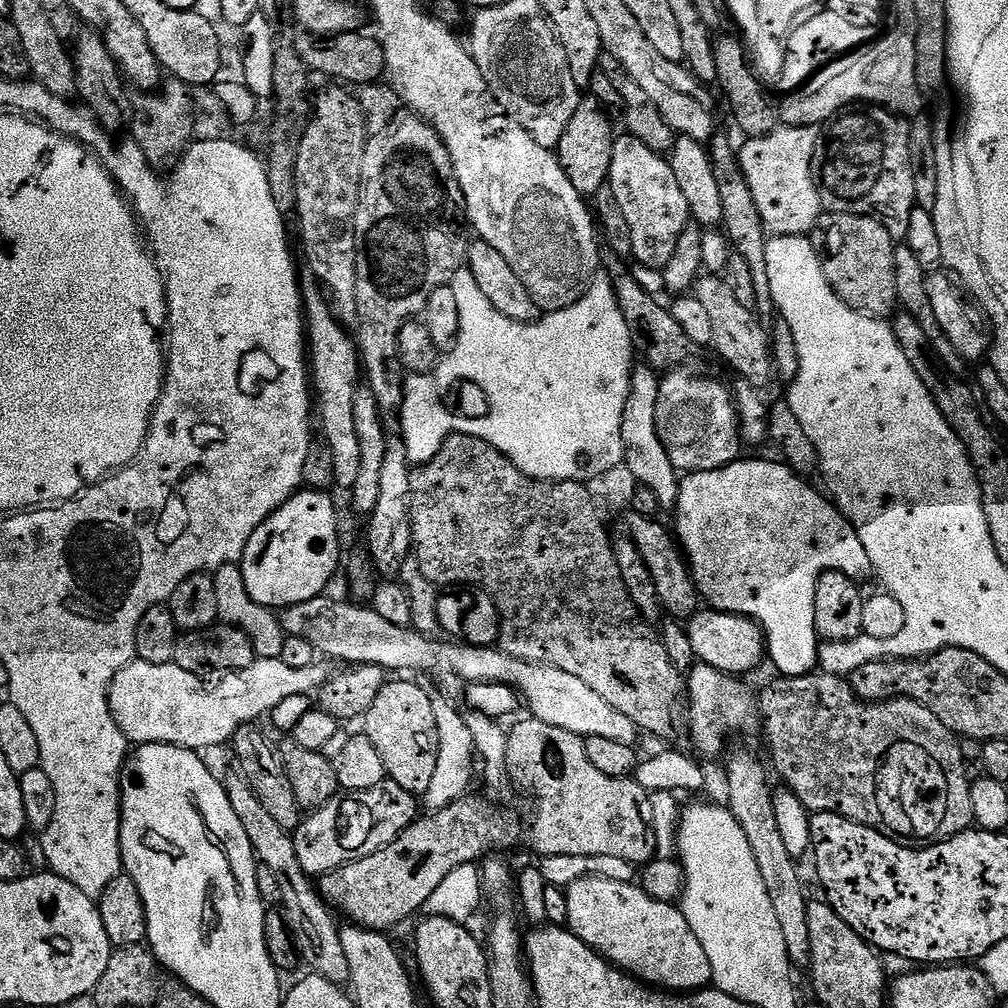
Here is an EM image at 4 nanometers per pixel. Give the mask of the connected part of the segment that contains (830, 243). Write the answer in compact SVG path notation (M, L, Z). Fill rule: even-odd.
M825 211L810 233L813 244L825 246L824 273L835 293L864 315L887 319L897 309L897 278L894 258L897 243L888 228L873 216Z

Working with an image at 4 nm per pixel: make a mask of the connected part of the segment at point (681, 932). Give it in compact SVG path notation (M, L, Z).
M586 876L566 888L567 927L622 972L660 990L698 992L712 984L710 958L675 903L655 901L635 883Z

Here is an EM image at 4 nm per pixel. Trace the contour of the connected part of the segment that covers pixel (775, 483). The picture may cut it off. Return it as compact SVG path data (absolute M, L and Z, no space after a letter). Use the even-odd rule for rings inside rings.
M741 458L735 460L733 464L727 464L725 468L710 470L709 472L690 472L680 481L680 493L676 499L674 515L676 515L675 535L682 545L683 555L686 557L692 574L692 579L696 581L696 587L703 599L708 600L713 609L718 612L733 612L739 616L749 616L756 621L764 630L766 641L766 656L777 668L781 677L807 676L808 668L808 635L811 637L816 631L814 622L814 590L818 586L818 578L823 572L841 572L857 582L864 582L867 576L873 575L870 554L866 554L866 546L862 546L862 538L854 530L854 526L840 513L840 509L832 503L831 499L823 491L808 485L809 481L805 477L797 474L793 468L788 467L783 462L775 464L772 460L747 460Z

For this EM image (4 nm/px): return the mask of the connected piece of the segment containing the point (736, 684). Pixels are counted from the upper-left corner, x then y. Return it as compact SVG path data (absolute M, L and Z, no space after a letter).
M695 663L686 676L686 732L692 735L692 744L704 756L723 753L724 739L739 732L752 732L761 727L762 717L758 696L744 685L743 679L714 670L709 664Z

